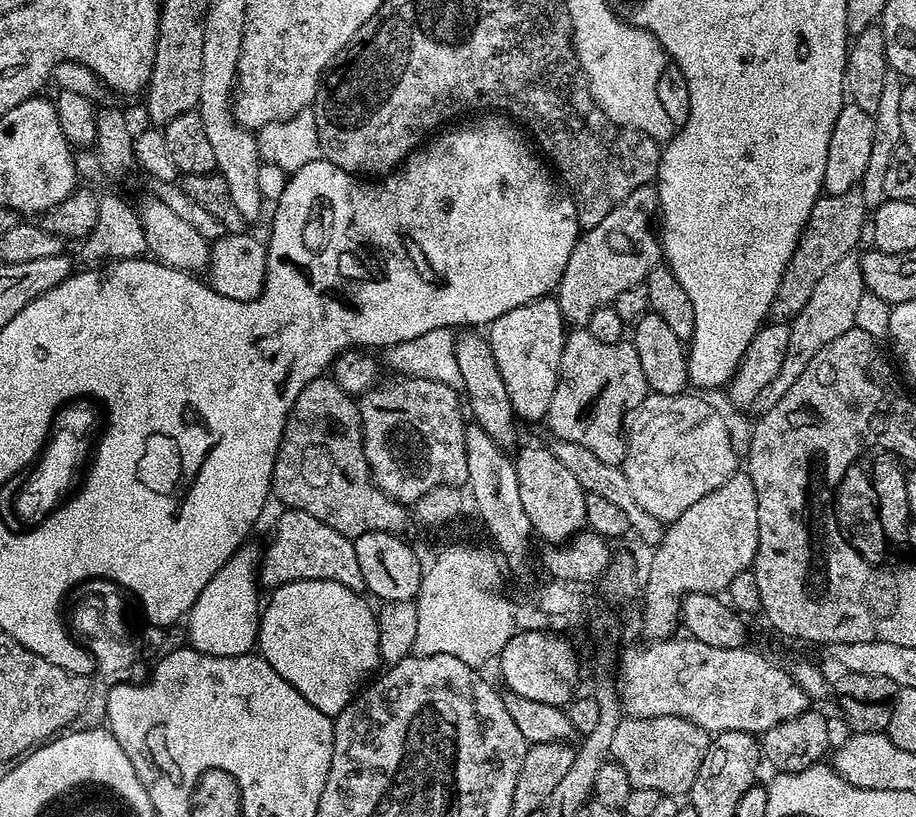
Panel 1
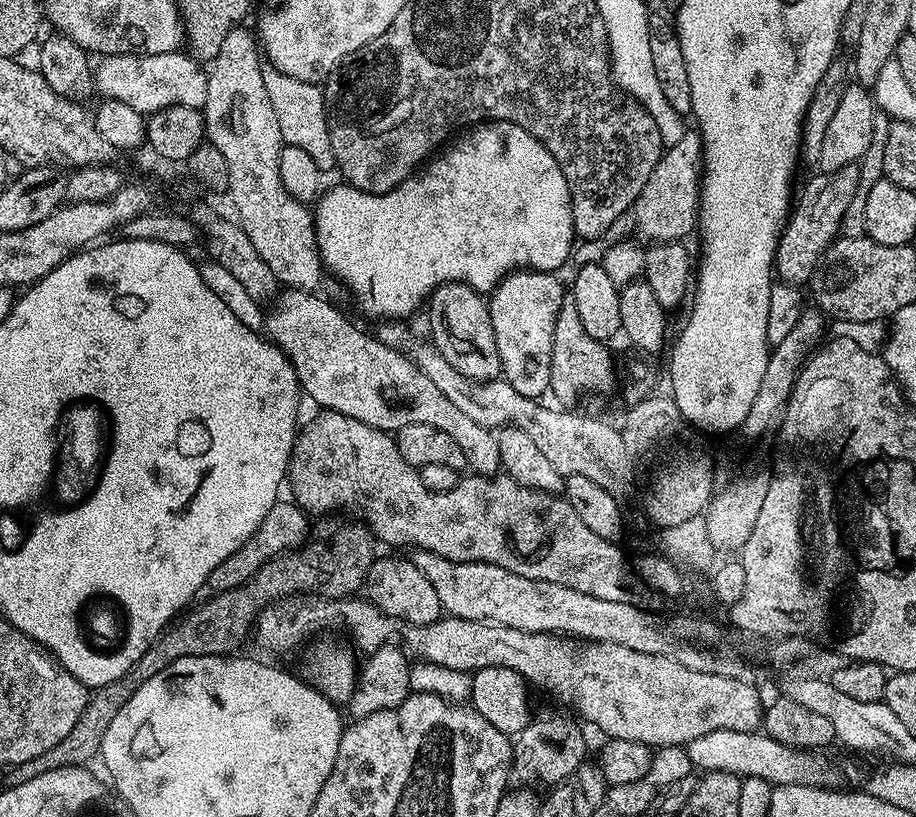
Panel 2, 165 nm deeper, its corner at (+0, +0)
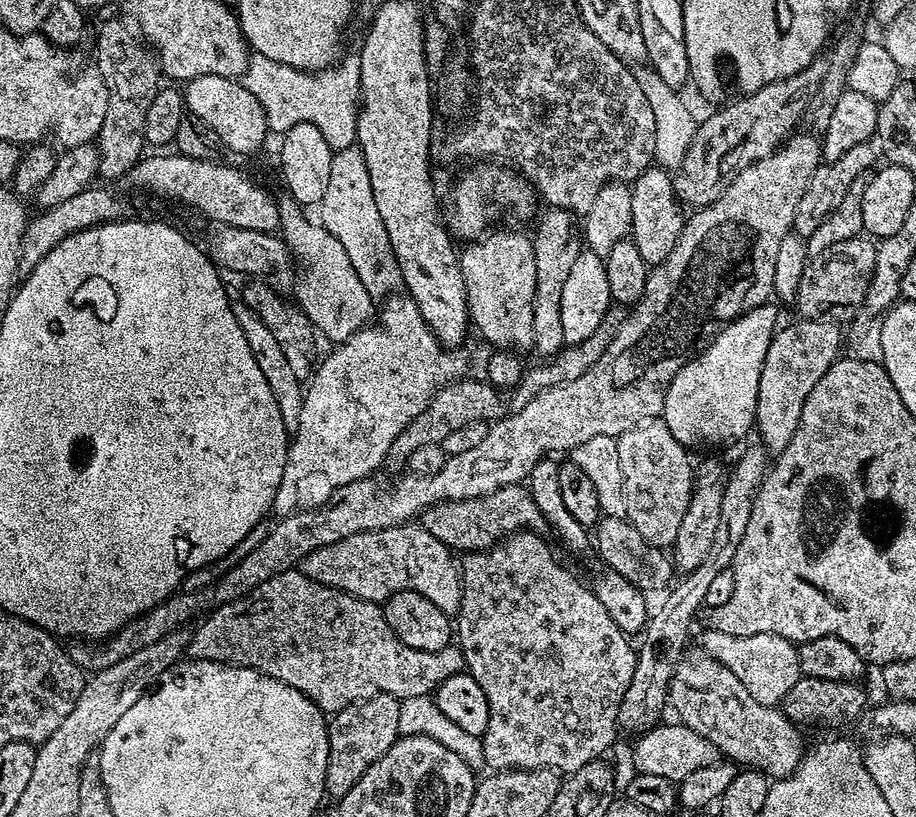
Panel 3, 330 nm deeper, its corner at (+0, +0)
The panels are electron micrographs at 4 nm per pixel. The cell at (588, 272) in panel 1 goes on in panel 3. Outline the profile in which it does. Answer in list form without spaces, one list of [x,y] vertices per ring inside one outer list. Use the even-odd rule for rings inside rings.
[[[817,58],[814,62],[810,62],[810,66],[806,66],[806,70],[798,70],[798,74],[790,74],[781,80],[764,84],[758,91],[741,95],[739,97],[741,100],[710,113],[705,120],[703,117],[696,125],[696,133],[690,142],[690,150],[686,150],[686,158],[682,158],[679,168],[674,172],[672,185],[676,191],[676,199],[681,205],[692,204],[693,209],[698,209],[713,204],[724,193],[726,186],[730,186],[730,182],[734,182],[734,178],[738,178],[742,170],[746,170],[746,166],[766,158],[793,135],[803,121],[807,103],[817,93],[818,86],[825,77],[826,68],[826,59]]]

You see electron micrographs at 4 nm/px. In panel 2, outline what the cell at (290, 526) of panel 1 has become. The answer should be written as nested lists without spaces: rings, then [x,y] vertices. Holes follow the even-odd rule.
[[[288,498],[277,499],[276,504],[270,506],[270,514],[262,518],[262,526],[258,526],[258,530],[254,530],[254,534],[250,534],[250,538],[246,538],[246,542],[242,542],[242,546],[238,546],[238,550],[234,550],[230,558],[226,558],[226,562],[214,566],[214,574],[210,574],[207,587],[212,588],[213,593],[234,590],[247,582],[266,562],[273,560],[273,557],[299,548],[310,536],[307,519],[309,517],[299,504]]]

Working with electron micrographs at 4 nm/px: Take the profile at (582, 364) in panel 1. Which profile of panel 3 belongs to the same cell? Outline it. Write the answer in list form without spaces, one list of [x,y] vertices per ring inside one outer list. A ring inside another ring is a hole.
[[[548,208],[536,224],[536,236],[531,237],[534,246],[534,264],[538,269],[538,282],[534,296],[534,341],[535,351],[555,354],[565,347],[562,334],[562,289],[573,263],[582,250],[582,236],[573,213],[561,208]]]

